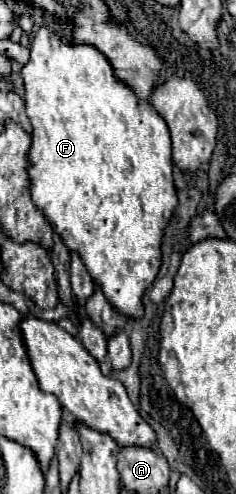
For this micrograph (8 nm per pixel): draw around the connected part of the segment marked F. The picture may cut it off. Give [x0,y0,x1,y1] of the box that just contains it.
[21,27,177,317]

